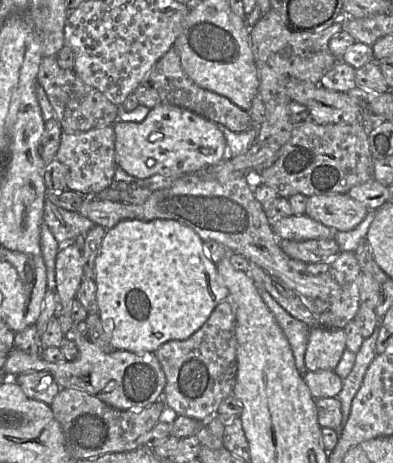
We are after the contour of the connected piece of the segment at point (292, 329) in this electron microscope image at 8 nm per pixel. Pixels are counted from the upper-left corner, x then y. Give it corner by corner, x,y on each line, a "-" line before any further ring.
259,288
258,291
287,337
297,369
302,375
305,375
308,371
305,364
305,353
311,328
287,312
265,288

